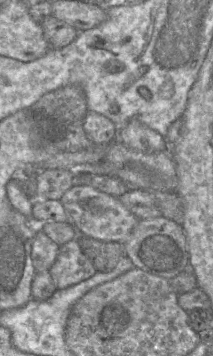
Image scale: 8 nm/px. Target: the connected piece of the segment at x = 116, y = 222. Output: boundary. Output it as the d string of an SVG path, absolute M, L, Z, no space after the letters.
M75 183L60 199L69 223L79 235L105 242L124 243L139 221L119 200L118 197L101 192L91 186Z

